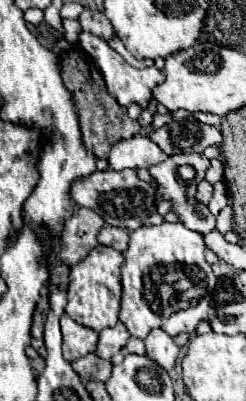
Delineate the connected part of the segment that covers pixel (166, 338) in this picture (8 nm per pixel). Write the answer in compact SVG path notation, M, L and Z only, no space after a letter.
M152 329L144 339L144 343L146 343L146 355L152 361L156 361L162 369L170 371L174 367L178 357L178 347L168 333L164 333L162 329Z

